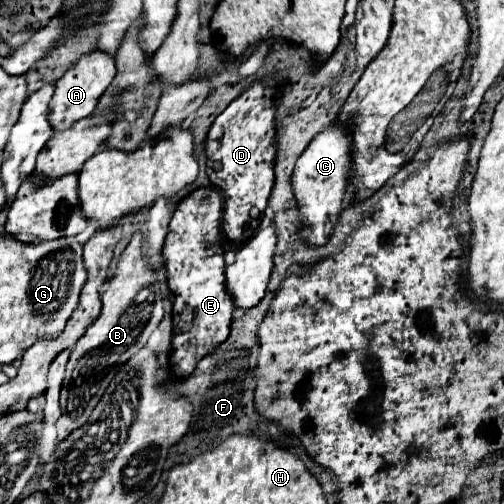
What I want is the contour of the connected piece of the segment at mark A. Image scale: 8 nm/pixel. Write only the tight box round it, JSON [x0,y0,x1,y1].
[49,51,115,129]

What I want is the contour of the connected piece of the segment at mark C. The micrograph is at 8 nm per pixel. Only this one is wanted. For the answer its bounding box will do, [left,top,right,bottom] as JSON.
[293,119,353,245]

